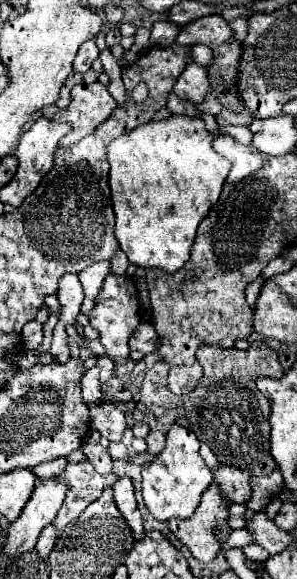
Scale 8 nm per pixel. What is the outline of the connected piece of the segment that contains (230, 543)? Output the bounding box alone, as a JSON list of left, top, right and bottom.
[222,529,254,551]

